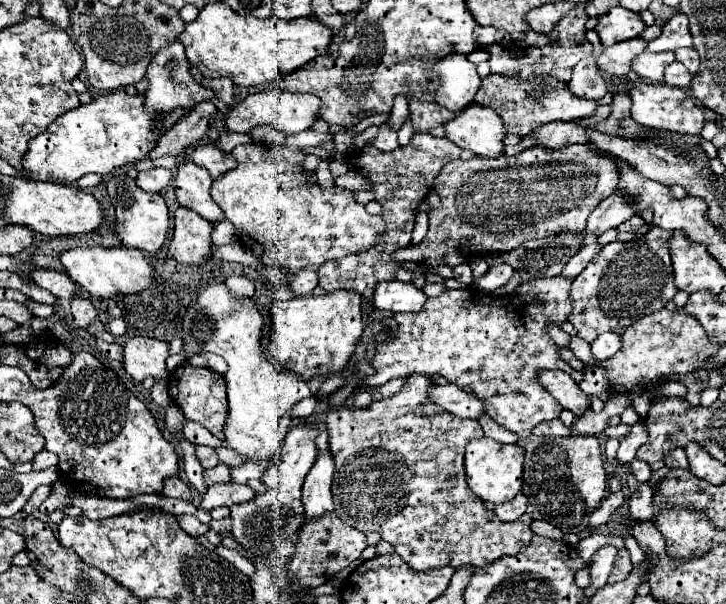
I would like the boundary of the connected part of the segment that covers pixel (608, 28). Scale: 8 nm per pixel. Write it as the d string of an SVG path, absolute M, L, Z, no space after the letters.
M614 7L608 13L598 17L596 33L604 47L614 45L616 41L628 41L632 37L640 37L646 29L646 23L638 13L626 11L624 7Z

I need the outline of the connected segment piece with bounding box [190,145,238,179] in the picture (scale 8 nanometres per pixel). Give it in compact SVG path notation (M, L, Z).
M200 145L192 151L190 155L192 163L208 169L208 173L212 175L212 179L218 179L222 173L234 169L238 163L230 153L220 151L216 145Z

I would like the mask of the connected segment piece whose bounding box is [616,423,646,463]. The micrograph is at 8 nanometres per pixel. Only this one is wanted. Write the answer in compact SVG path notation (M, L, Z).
M636 423L632 425L630 433L620 441L620 449L618 449L618 461L620 463L630 463L636 455L636 449L646 441L646 431L644 431L644 423Z

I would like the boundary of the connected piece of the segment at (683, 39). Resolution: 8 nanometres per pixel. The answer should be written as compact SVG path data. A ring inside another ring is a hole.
M676 13L664 27L662 35L648 43L648 51L662 53L662 51L676 51L680 47L692 47L692 33L688 27L688 17L682 13Z

